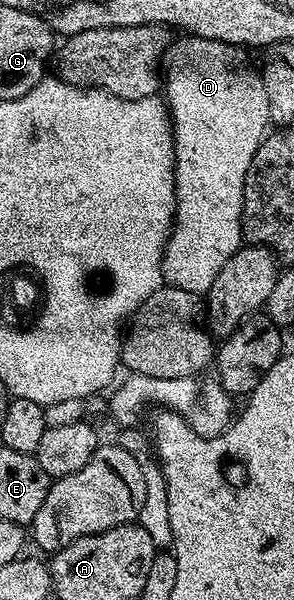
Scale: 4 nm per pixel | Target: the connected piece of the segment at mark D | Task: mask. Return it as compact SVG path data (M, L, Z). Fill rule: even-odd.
M191 35L185 36L183 39L185 41L177 43L176 50L174 50L174 45L162 65L162 93L166 98L168 112L172 119L172 148L176 155L176 220L172 222L172 236L168 238L168 245L164 248L164 281L176 289L204 295L207 294L210 283L214 283L218 271L222 271L222 267L226 267L226 259L230 259L230 255L234 255L242 247L240 220L244 206L244 176L258 151L260 142L269 132L270 122L264 82L259 72L252 73L247 59L244 58L245 50L243 48L224 45L221 41L207 41Z

